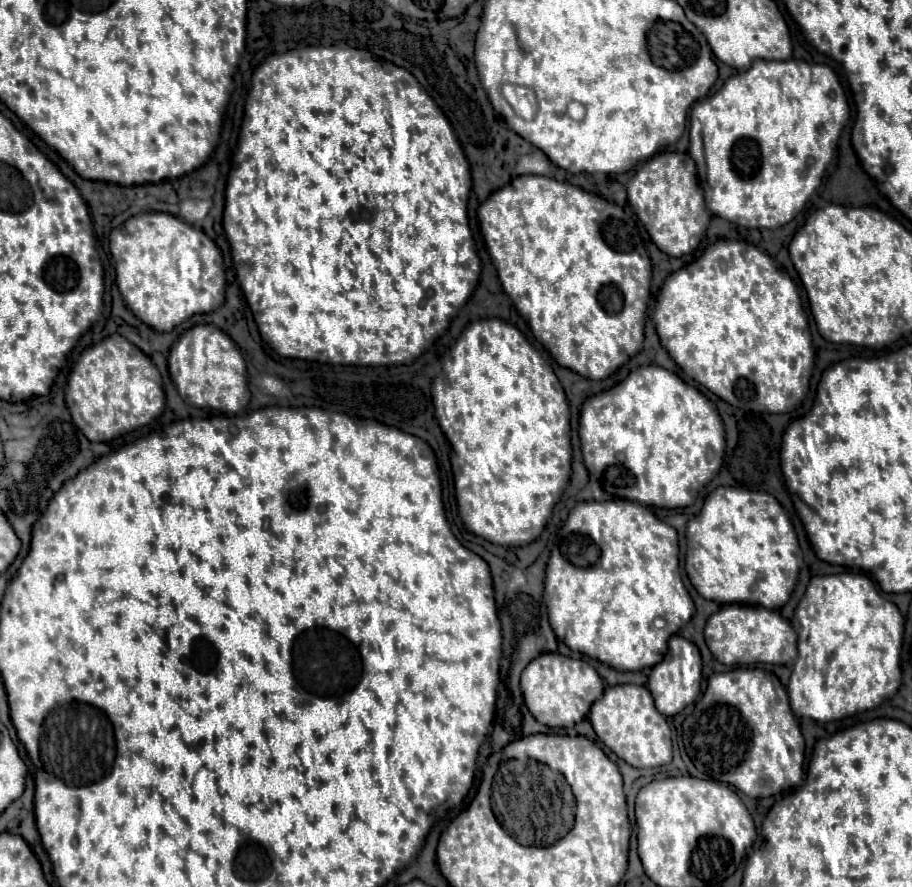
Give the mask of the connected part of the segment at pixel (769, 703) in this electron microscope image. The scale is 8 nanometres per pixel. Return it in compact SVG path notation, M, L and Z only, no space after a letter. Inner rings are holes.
M737 668L735 672L709 676L707 690L683 722L683 744L699 772L713 780L733 784L751 798L773 796L785 788L799 786L803 778L805 744L799 722L791 714L786 689L781 688L771 672L761 668Z

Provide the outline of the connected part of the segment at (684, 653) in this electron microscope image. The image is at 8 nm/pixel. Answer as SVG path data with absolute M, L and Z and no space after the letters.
M679 634L671 636L665 660L661 660L661 664L651 668L647 688L653 694L655 706L663 716L675 716L677 712L681 712L687 704L691 704L697 698L697 694L701 690L701 654L699 654L699 648Z

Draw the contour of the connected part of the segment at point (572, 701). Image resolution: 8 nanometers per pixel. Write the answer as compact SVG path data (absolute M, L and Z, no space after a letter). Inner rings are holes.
M541 654L521 674L521 690L527 708L537 722L551 728L573 728L587 714L591 704L603 694L605 684L597 670L585 660L569 658L563 654Z

